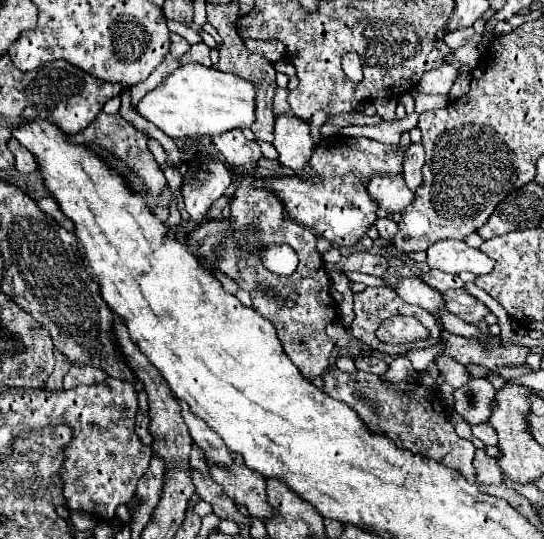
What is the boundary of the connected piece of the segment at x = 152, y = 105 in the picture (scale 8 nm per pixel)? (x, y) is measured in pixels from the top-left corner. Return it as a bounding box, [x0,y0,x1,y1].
[137,62,257,138]

